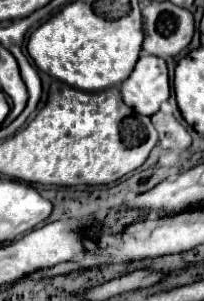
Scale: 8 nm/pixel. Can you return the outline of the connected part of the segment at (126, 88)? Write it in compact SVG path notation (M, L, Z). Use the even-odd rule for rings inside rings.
M141 55L133 73L121 85L123 101L141 115L153 115L169 99L167 63L161 57Z

